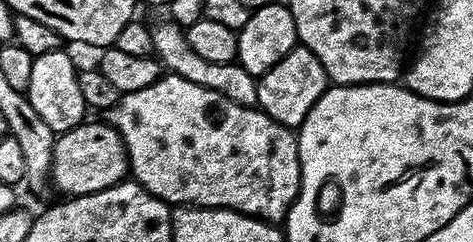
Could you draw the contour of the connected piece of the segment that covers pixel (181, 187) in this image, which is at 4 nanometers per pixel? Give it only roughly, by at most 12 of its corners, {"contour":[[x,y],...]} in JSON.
{"contour":[[164,73],[106,121],[168,204],[279,224],[299,139]]}

